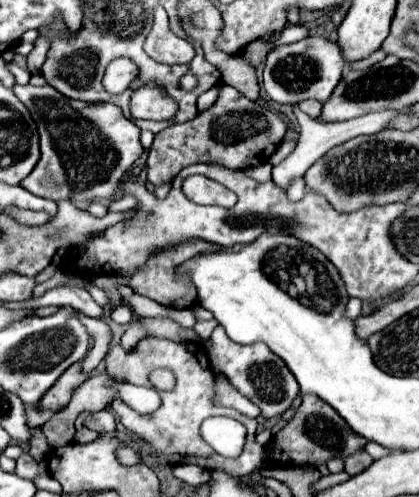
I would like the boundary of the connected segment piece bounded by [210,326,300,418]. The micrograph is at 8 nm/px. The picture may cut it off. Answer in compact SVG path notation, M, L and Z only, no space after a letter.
M218 326L212 332L210 342L212 342L212 348L210 348L212 366L218 372L222 372L236 390L240 390L246 398L250 398L260 408L264 418L272 418L276 414L282 414L292 406L292 400L300 392L298 382L292 376L292 372L288 370L288 366L284 364L284 360L278 358L276 354L272 354L266 344L262 344L262 342L250 344L250 346L236 344L226 336L222 326Z

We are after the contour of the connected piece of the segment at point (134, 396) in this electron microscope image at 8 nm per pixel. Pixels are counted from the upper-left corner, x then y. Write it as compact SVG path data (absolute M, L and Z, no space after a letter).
M116 384L120 398L136 412L154 412L160 406L160 396L154 388L138 388L132 384Z

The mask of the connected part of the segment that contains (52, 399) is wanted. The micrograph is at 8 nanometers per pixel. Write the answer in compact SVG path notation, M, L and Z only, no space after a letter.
M82 362L72 364L72 368L68 368L68 372L64 372L64 376L58 378L58 382L48 390L48 394L44 394L44 400L40 400L40 408L48 408L48 410L60 410L68 406L68 400L72 398L72 392L84 384L88 380L88 374L82 370Z

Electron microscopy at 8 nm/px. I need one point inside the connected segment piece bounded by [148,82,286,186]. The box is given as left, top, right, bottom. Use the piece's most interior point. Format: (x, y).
(240, 133)

